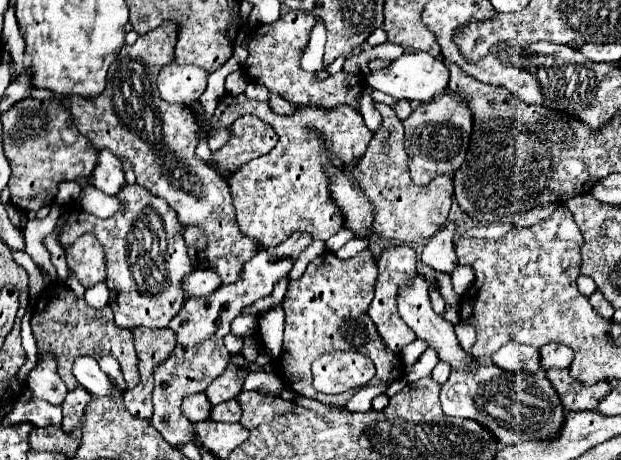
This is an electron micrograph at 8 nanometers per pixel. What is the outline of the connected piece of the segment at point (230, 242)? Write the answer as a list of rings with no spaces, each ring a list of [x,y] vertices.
[[[168,22],[156,30],[138,36],[134,44],[124,44],[118,58],[110,64],[106,90],[100,98],[66,98],[80,134],[88,136],[98,150],[110,150],[120,160],[132,164],[136,182],[154,196],[164,198],[180,222],[198,224],[206,230],[206,256],[224,284],[234,284],[242,276],[242,266],[258,254],[260,244],[242,234],[236,222],[236,210],[230,186],[198,156],[198,124],[190,106],[168,104],[160,98],[156,76],[164,64],[174,60],[176,24]]]

